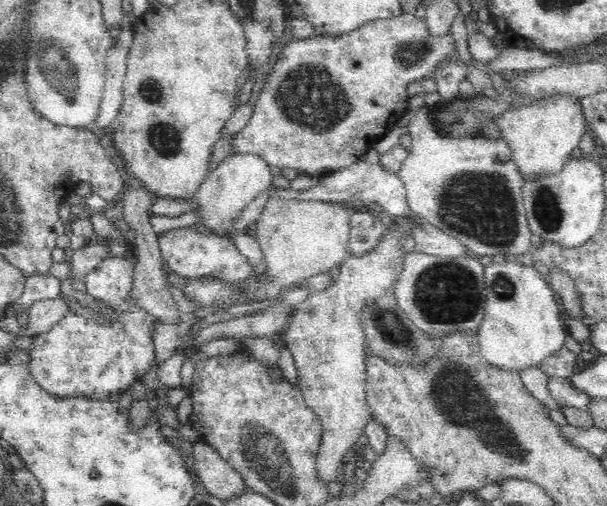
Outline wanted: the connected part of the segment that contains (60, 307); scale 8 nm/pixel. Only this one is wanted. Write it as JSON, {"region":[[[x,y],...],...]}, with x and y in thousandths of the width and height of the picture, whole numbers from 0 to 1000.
{"region":[[[96,585],[92,591],[69,591],[59,595],[53,607],[46,611],[46,638],[40,650],[40,662],[63,662],[82,654],[96,638],[105,630],[105,623],[115,613],[112,597]]]}

